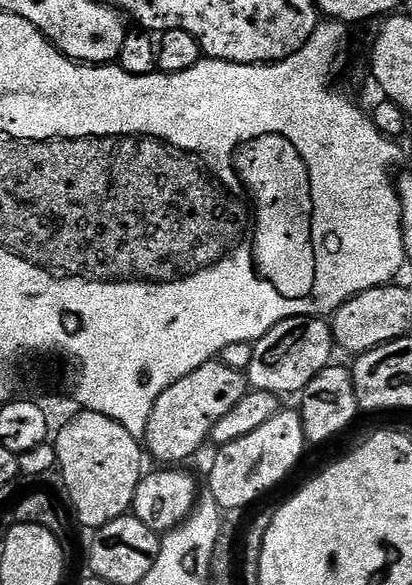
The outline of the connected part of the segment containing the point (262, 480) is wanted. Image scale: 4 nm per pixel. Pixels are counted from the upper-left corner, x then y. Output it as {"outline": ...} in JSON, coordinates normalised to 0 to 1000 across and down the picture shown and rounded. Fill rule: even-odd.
{"outline":[[[677,699],[650,725],[631,725],[621,738],[602,738],[602,745],[583,745],[583,752],[563,752],[563,759],[527,771],[510,797],[507,850],[519,851],[541,874],[595,874],[643,838],[660,836],[711,807],[743,768],[748,757],[731,706],[721,699]]]}

